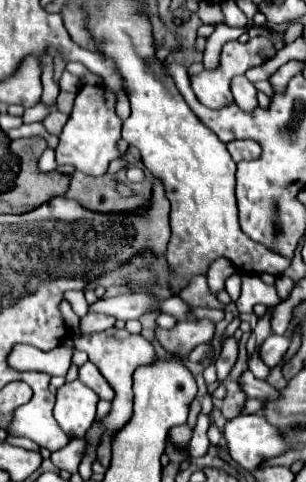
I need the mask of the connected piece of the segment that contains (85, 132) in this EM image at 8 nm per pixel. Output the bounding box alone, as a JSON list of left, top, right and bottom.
[56,85,122,175]

